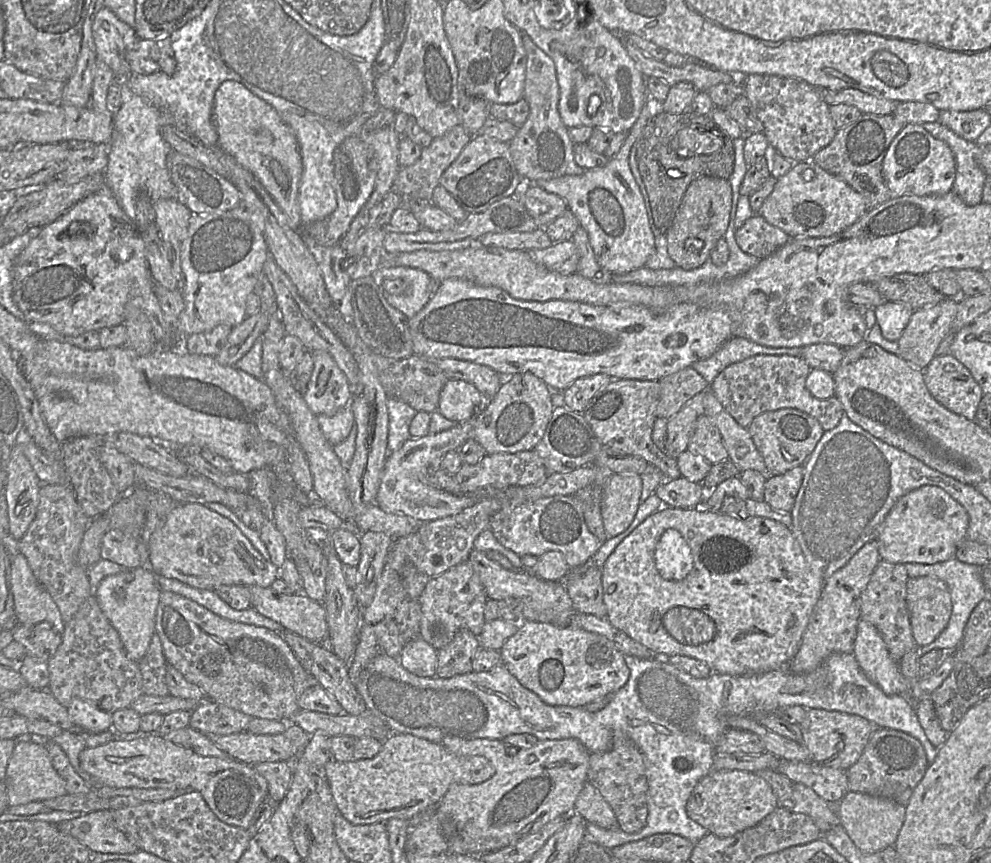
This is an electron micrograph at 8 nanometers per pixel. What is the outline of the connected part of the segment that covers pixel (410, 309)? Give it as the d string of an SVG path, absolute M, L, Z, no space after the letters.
M380 266L374 273L379 283L385 279L400 279L407 284L406 291L401 295L384 292L387 302L399 310L406 318L414 317L432 297L436 283L423 270L406 266Z

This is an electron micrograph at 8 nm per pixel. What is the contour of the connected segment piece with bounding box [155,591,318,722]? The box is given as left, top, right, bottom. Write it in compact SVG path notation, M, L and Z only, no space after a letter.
M161 591L158 607L156 610L155 632L158 634L161 640L167 664L170 664L176 668L188 682L200 687L208 700L223 704L227 707L250 715L253 718L281 720L288 722L300 710L298 706L298 699L301 694L308 688L318 683L315 678L304 669L300 661L297 659L295 653L283 640L280 633L271 631L264 627L244 624L230 619L224 619L223 617L207 610L194 601L173 592Z

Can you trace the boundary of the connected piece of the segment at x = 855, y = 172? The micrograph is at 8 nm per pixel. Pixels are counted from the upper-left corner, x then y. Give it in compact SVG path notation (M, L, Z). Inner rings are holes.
M862 113L856 121L837 129L831 143L814 155L813 162L826 172L843 179L864 198L868 209L875 208L891 199L882 174L882 161L891 142L905 124L902 118L893 113Z

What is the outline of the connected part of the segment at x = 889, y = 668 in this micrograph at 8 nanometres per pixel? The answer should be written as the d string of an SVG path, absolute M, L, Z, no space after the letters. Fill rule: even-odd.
M860 619L857 625L852 654L868 679L876 684L886 695L902 695L912 702L928 698L949 676L954 665L954 653L948 652L938 668L930 676L916 679L916 681L907 680L901 673L899 663L891 657L878 630L863 619Z

